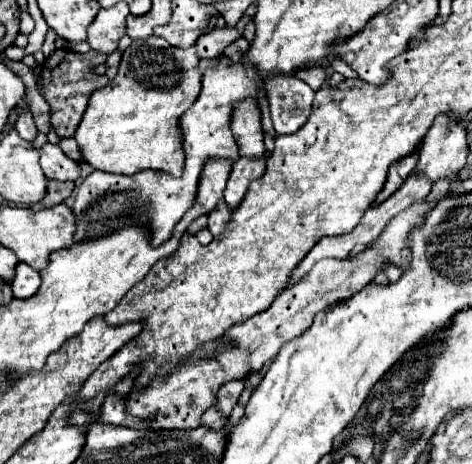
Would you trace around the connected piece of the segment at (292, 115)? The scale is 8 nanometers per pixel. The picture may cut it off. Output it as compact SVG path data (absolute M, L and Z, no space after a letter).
M269 75L267 99L273 119L273 129L277 135L293 133L301 127L309 113L315 91L301 79L283 79L281 75Z

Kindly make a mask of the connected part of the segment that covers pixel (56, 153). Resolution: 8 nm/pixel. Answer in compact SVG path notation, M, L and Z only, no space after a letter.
M45 143L41 149L41 169L47 175L47 179L59 179L59 181L75 181L79 177L79 163L69 159L59 145Z

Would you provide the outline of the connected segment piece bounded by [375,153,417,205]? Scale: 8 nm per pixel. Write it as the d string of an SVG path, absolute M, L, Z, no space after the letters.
M417 153L411 155L411 157L405 157L403 161L397 161L397 163L391 165L391 169L389 169L389 177L387 177L387 183L385 183L385 187L381 189L381 193L377 195L375 205L383 203L389 195L393 195L393 193L395 193L395 191L405 183L405 179L413 173L415 159L417 159Z

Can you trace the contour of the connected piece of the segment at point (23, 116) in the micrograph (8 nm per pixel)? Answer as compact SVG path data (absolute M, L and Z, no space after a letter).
M21 111L19 117L17 117L17 123L15 123L15 129L17 133L25 139L25 141L33 141L33 137L37 135L37 129L35 129L35 123L33 123L33 117L29 111Z

